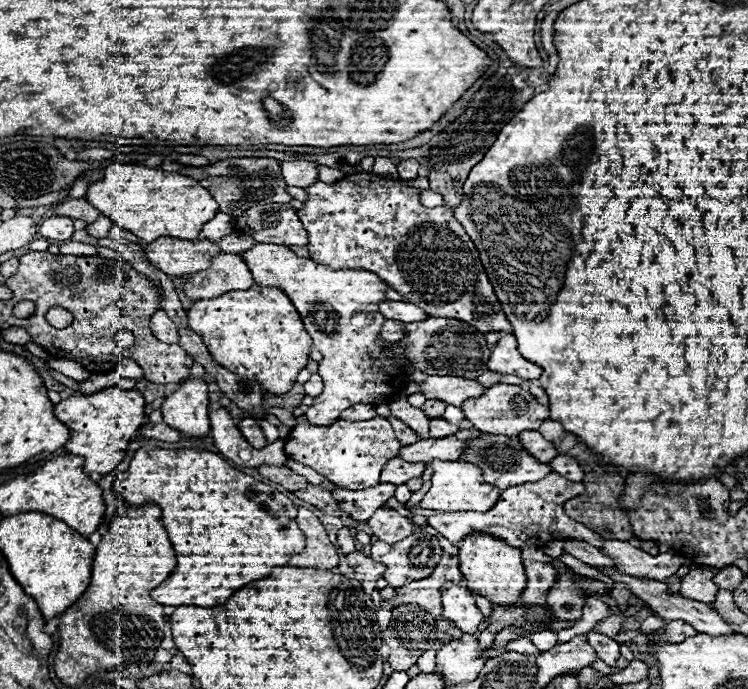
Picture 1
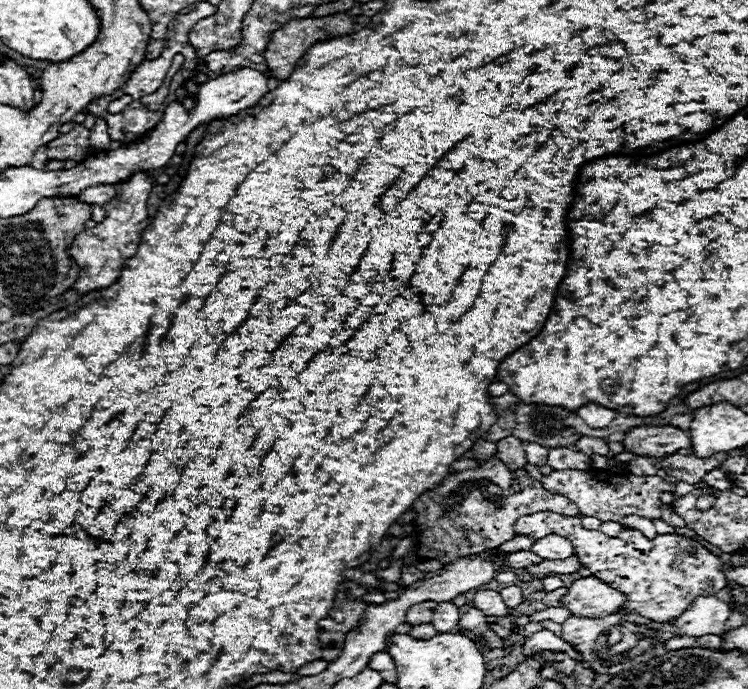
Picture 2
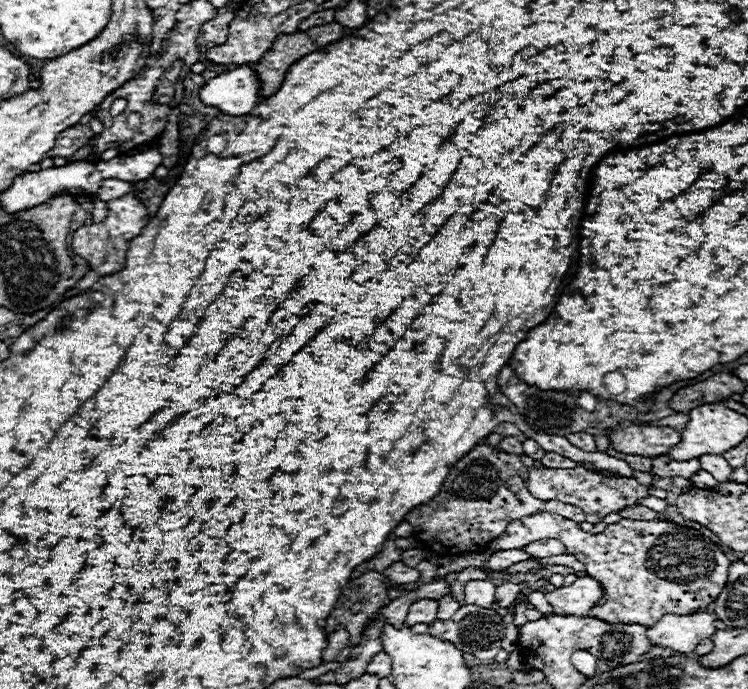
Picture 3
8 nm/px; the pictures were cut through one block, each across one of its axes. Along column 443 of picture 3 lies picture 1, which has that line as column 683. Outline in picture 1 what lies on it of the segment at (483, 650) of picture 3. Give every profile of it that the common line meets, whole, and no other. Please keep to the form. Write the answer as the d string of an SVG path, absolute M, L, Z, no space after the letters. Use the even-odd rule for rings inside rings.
M668 620L668 626L662 630L662 632L656 632L656 634L648 634L648 638L654 638L654 636L666 636L670 642L682 642L684 638L688 636L696 636L698 632L686 624L684 620Z

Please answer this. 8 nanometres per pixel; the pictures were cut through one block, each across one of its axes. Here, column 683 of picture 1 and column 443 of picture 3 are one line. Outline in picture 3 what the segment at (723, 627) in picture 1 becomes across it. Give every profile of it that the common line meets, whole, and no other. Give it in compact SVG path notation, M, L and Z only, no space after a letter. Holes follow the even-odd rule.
M446 594L446 596L442 596L442 598L438 600L438 614L436 614L436 618L438 618L438 620L450 620L460 606L462 606L462 604L460 604L458 600L454 600L450 594Z

